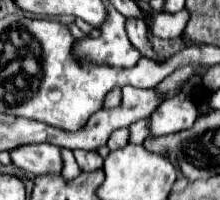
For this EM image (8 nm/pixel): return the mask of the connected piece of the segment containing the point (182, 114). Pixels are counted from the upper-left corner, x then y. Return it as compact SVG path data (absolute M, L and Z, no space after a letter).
M177 93L163 101L149 117L149 129L153 135L167 135L191 127L197 119L197 105L191 95Z

